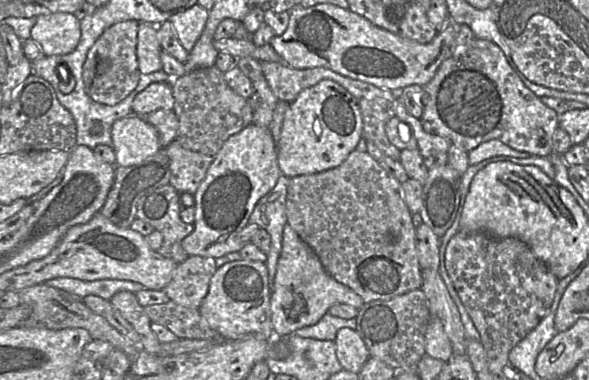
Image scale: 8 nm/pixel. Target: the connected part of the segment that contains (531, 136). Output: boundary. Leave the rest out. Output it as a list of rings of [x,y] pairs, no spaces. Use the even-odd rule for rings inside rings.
[[[474,38],[467,45],[458,49],[453,49],[452,45],[452,53],[442,61],[433,78],[423,86],[422,103],[423,113],[420,121],[423,129],[427,133],[438,135],[450,140],[452,144],[466,152],[473,150],[481,143],[497,139],[515,150],[531,153],[533,155],[531,157],[546,157],[553,153],[553,138],[556,130],[559,128],[560,115],[554,109],[545,105],[538,96],[526,87],[517,72],[509,64],[503,51],[495,43],[489,40]]]

